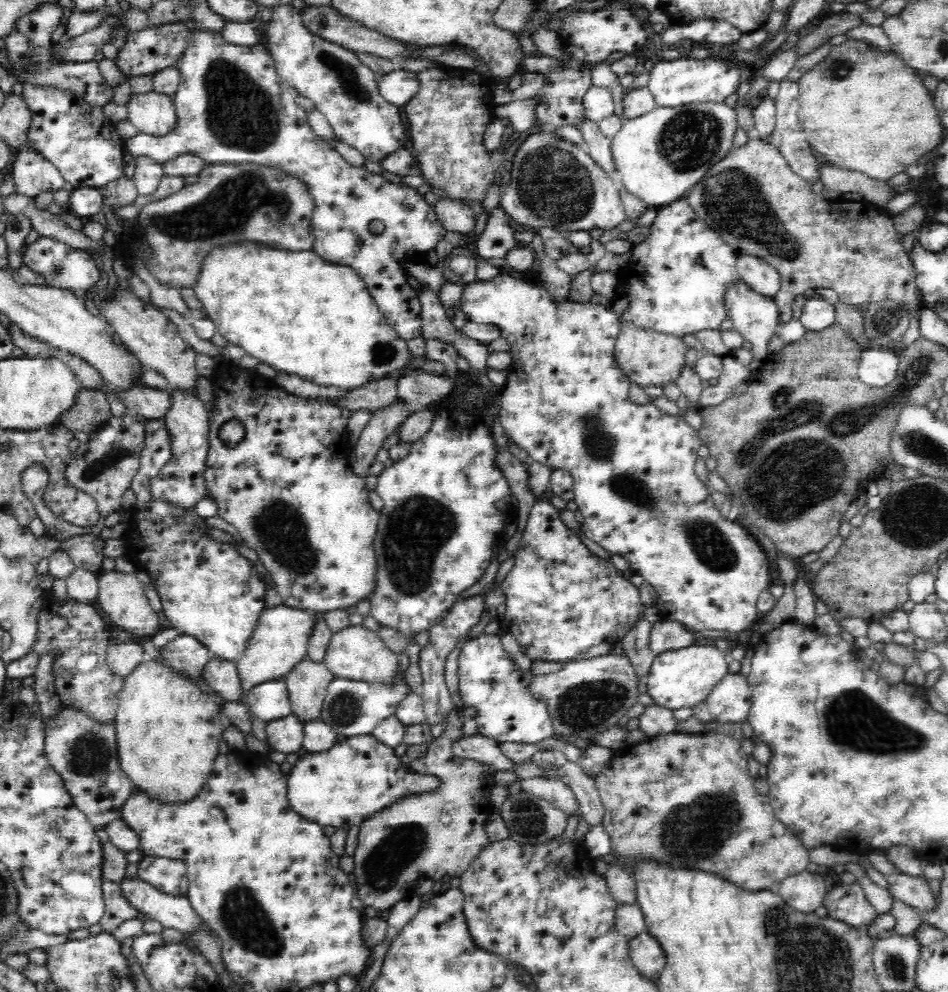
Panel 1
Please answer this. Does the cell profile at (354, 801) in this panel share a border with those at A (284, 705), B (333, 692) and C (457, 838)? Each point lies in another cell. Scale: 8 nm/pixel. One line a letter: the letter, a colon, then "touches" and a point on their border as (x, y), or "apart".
A: apart
B: touches (359, 735)
C: touches (410, 793)

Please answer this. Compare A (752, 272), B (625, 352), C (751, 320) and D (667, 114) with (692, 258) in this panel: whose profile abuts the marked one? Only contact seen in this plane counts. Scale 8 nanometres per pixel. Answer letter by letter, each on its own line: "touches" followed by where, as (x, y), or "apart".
A: touches (736, 268)
B: touches (651, 329)
C: touches (725, 295)
D: touches (668, 204)

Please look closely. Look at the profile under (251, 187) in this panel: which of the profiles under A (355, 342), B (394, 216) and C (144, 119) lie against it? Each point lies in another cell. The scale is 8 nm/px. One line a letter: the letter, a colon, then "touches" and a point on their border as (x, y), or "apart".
A: touches (242, 241)
B: touches (282, 173)
C: apart

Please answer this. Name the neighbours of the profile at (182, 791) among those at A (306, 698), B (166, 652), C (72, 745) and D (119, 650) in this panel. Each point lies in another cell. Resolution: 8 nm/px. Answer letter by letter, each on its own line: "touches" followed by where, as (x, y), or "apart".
A: apart
B: touches (171, 669)
C: touches (119, 758)
D: touches (133, 670)

